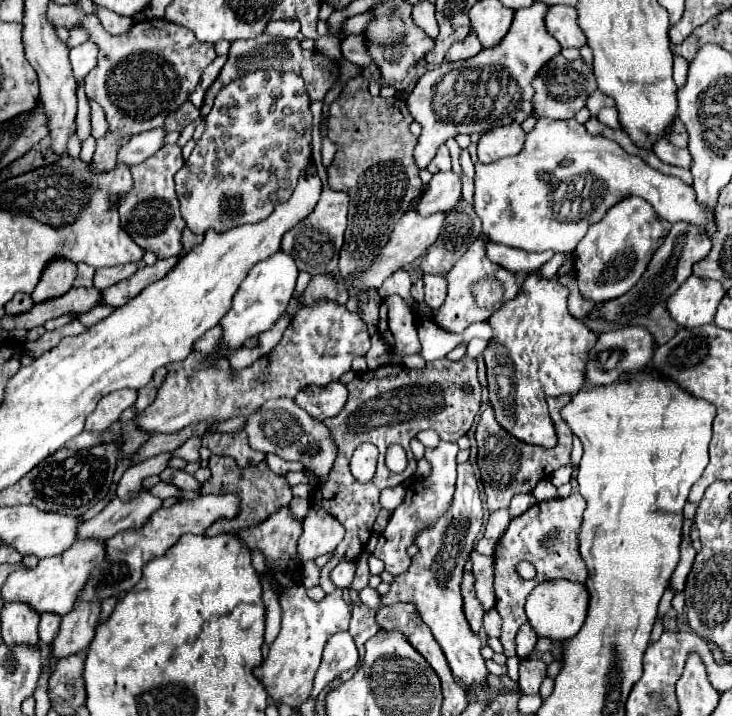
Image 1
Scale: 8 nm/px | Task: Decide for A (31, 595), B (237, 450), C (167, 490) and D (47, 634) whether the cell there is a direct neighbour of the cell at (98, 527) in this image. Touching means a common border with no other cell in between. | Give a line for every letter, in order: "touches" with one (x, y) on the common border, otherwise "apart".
A: touches (91, 539)
B: apart
C: touches (154, 495)
D: apart

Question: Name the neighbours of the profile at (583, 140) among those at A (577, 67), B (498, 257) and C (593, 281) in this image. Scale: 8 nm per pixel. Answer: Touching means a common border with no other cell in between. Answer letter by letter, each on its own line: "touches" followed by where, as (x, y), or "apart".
A: touches (556, 119)
B: touches (520, 248)
C: touches (615, 204)

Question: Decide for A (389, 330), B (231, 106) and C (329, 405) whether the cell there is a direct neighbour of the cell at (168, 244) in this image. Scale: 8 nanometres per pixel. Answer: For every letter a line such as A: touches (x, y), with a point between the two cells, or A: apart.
A: apart
B: touches (176, 194)
C: apart

